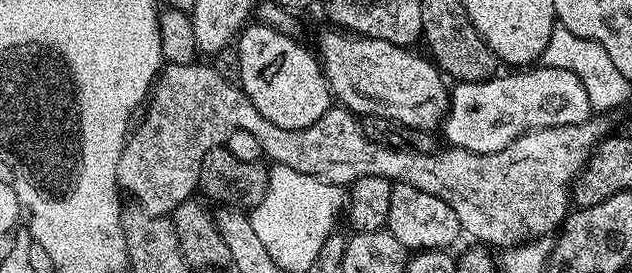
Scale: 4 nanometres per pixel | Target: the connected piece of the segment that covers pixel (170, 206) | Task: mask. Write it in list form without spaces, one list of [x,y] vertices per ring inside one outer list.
[[[200,61],[167,64],[154,80],[154,90],[147,107],[148,112],[145,113],[140,128],[137,131],[135,128],[124,140],[118,152],[120,160],[114,164],[114,170],[119,190],[129,191],[136,198],[133,200],[154,216],[171,216],[178,205],[193,198],[200,186],[202,157],[206,157],[210,149],[225,146],[230,133],[246,129],[246,133],[252,134],[258,145],[262,145],[265,160],[272,159],[271,162],[275,165],[298,169],[298,173],[318,177],[338,188],[347,188],[362,177],[386,177],[414,185],[414,189],[422,189],[422,193],[434,193],[434,197],[442,197],[442,201],[446,201],[446,205],[454,209],[454,217],[458,217],[461,232],[465,236],[469,235],[477,244],[491,245],[493,248],[502,243],[515,245],[555,232],[568,218],[572,184],[581,169],[587,165],[600,140],[610,131],[604,120],[607,118],[589,117],[585,123],[578,125],[528,131],[498,153],[474,153],[451,145],[445,146],[445,151],[437,149],[430,153],[418,153],[399,145],[388,147],[387,142],[373,143],[370,137],[366,137],[361,120],[339,105],[329,107],[326,113],[322,113],[322,117],[318,117],[318,121],[314,121],[314,125],[306,129],[282,129],[279,125],[274,125],[274,121],[262,117],[262,113],[254,109],[250,97],[246,97],[244,90],[237,84],[220,77],[212,65],[203,67]]]

